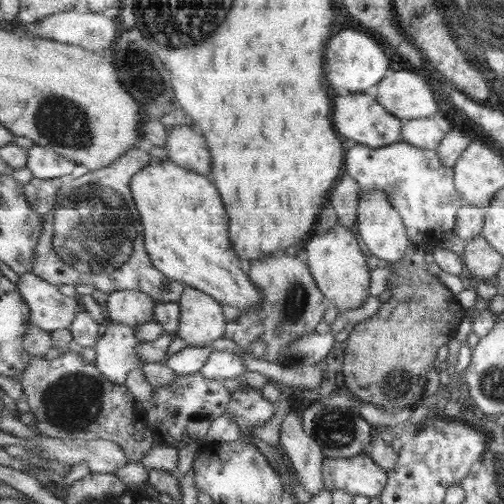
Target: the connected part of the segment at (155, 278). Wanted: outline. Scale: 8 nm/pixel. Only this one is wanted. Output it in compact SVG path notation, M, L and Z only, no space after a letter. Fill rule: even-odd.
M135 147L109 167L89 171L77 179L69 178L62 185L56 203L46 218L43 236L35 248L33 274L55 285L93 285L96 290L108 295L121 290L139 290L149 293L158 302L178 302L187 286L169 279L153 264L145 246L144 227L131 188L134 177L151 167L151 162L153 156L145 147ZM165 283L169 285L167 292L163 291Z

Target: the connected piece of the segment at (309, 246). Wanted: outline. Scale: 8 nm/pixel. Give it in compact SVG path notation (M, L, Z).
M337 224L325 236L313 235L304 247L312 276L316 278L320 290L325 293L329 305L335 306L338 312L343 312L365 303L366 298L371 295L371 272L367 266L367 254L361 250L353 229Z

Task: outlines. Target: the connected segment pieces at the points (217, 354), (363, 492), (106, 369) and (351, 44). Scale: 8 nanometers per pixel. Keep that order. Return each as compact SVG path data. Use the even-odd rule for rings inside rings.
M212 351L200 371L209 378L223 380L225 378L239 379L247 370L243 355L235 351Z
M371 455L351 458L325 457L324 480L329 490L347 490L368 498L380 497L389 473Z
M109 322L103 330L102 337L95 346L94 364L117 385L125 385L133 370L142 368L147 362L141 359L137 346L141 339L137 337L133 326Z
M343 30L333 40L329 40L329 52L325 52L329 64L329 80L337 88L345 88L347 92L371 93L385 77L389 75L391 58L383 50L383 46L359 32L359 30Z

